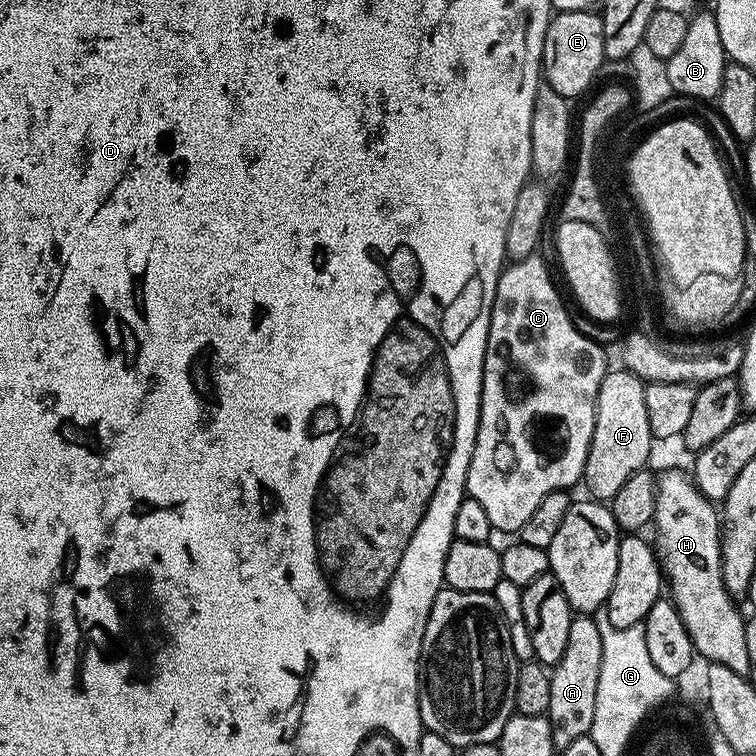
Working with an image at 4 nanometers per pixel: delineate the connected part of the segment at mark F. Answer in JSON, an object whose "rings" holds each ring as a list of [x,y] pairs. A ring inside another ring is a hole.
{"rings":[[[623,366],[613,367],[605,372],[602,378],[602,386],[598,386],[598,398],[596,399],[596,417],[594,418],[594,434],[590,438],[590,450],[586,454],[586,466],[584,467],[583,487],[588,487],[587,495],[593,500],[610,502],[618,490],[622,490],[626,478],[641,471],[652,452],[654,437],[650,430],[650,418],[646,418],[646,394],[644,393],[644,381],[640,380],[632,372]]]}

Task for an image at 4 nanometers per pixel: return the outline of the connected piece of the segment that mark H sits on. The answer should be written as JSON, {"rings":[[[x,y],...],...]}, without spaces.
{"rings":[[[672,468],[669,472],[660,472],[656,482],[656,559],[659,560],[663,579],[672,587],[670,599],[676,605],[678,614],[690,634],[690,642],[697,653],[705,656],[705,661],[730,666],[734,674],[747,677],[750,665],[746,659],[745,617],[736,609],[737,601],[726,590],[722,578],[722,558],[720,542],[722,539],[722,520],[713,501],[706,499],[702,490],[698,490],[696,481],[687,471],[679,472]]]}

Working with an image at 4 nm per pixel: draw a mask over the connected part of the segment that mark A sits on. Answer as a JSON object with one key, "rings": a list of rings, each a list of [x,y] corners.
{"rings":[[[573,615],[566,650],[550,672],[550,706],[546,715],[556,749],[570,746],[570,742],[578,742],[578,738],[591,733],[594,705],[598,703],[598,674],[602,674],[602,634],[598,634],[591,615]]]}

